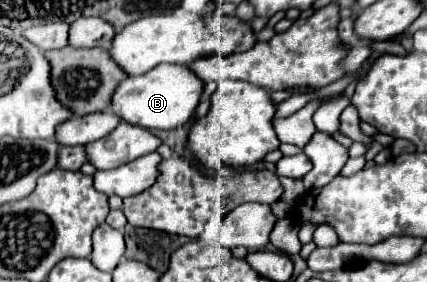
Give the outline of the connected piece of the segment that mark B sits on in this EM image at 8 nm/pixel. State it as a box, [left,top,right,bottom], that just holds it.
[112,65,204,129]

